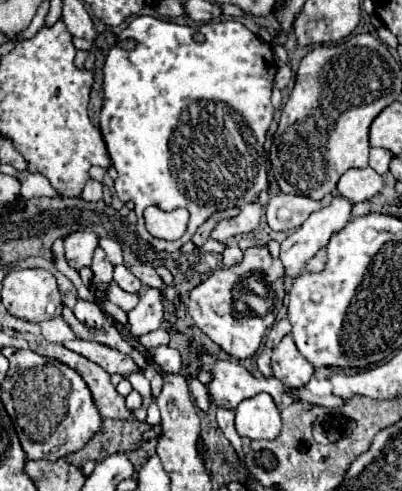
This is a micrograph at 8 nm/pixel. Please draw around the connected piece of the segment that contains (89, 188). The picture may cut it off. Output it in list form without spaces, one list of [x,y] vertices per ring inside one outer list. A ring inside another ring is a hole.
[[[90,178],[84,184],[84,190],[82,190],[80,198],[86,200],[86,202],[98,202],[98,200],[102,200],[102,182],[96,182],[96,180]]]

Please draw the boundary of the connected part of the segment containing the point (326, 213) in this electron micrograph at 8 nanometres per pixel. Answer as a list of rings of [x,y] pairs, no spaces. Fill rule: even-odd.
[[[334,194],[332,202],[324,208],[320,208],[318,212],[314,212],[296,232],[292,232],[284,242],[282,242],[282,250],[280,250],[280,260],[286,268],[286,276],[300,276],[300,270],[304,268],[304,264],[330,242],[330,236],[338,234],[348,222],[350,222],[350,212],[352,212],[352,202],[340,194]]]

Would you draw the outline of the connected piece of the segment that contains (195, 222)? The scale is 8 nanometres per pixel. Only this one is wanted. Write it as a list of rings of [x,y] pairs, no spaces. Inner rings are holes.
[[[138,16],[118,34],[118,40],[126,38],[134,38],[138,46],[134,50],[112,46],[106,56],[100,130],[112,166],[118,172],[116,194],[122,202],[132,200],[136,204],[134,212],[138,216],[136,228],[140,238],[150,242],[156,250],[176,252],[214,212],[254,202],[268,186],[264,170],[264,136],[274,118],[270,94],[276,62],[272,48],[234,20],[208,22],[192,28],[152,16]],[[150,204],[162,210],[186,208],[190,212],[186,234],[174,242],[150,236],[142,218],[144,208]]]

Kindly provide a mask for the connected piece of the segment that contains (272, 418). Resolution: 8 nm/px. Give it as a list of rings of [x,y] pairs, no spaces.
[[[268,394],[248,398],[236,408],[236,432],[242,438],[274,440],[282,428],[280,410]]]

